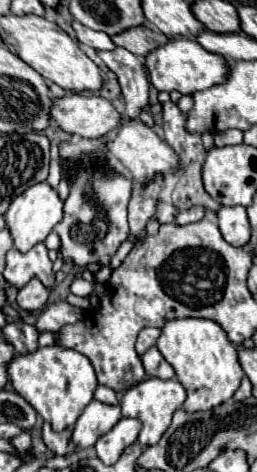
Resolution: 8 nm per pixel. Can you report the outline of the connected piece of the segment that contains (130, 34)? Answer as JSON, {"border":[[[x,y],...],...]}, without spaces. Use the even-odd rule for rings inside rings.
{"border":[[[135,26],[135,28],[127,28],[115,36],[111,36],[113,44],[115,46],[121,46],[137,56],[147,56],[151,50],[171,42],[169,36],[157,32],[157,30],[151,30],[147,26]]]}

